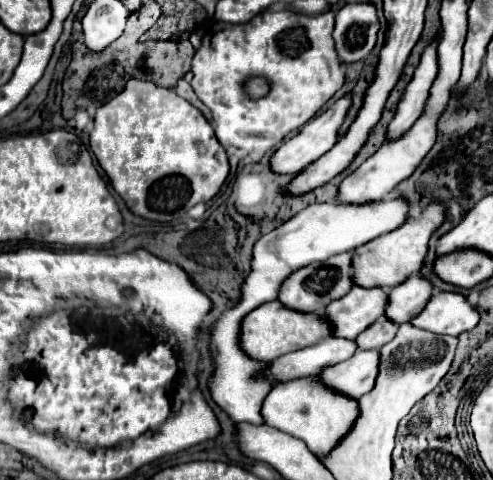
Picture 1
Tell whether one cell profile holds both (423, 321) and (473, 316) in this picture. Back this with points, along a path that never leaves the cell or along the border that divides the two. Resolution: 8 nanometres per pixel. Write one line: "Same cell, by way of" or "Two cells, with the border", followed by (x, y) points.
Same cell, by way of (448, 316)

